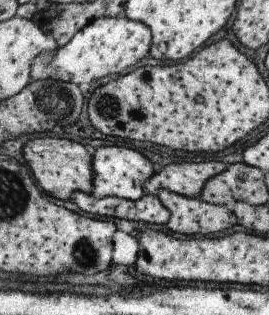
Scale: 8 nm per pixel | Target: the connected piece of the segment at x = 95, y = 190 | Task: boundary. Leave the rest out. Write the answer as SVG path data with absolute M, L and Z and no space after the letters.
M101 146L92 152L92 195L95 198L110 196L121 197L132 201L144 195L144 184L155 174L153 163L137 150L127 146Z

